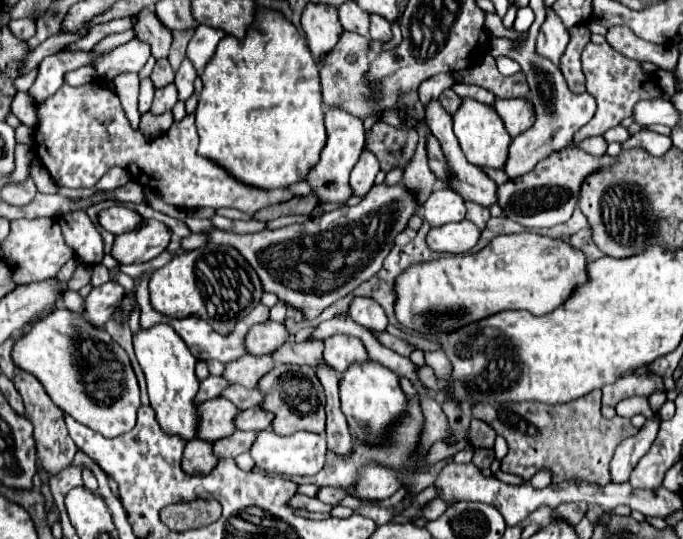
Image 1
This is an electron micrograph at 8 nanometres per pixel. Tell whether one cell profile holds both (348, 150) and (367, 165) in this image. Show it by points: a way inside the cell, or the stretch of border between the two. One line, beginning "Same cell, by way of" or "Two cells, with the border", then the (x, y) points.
Two cells, with the border (353, 195), (349, 173), (360, 159), (362, 150), (365, 149)

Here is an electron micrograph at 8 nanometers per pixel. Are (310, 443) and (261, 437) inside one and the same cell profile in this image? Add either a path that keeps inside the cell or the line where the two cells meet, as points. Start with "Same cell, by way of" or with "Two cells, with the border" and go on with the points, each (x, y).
Same cell, by way of (295, 441)

